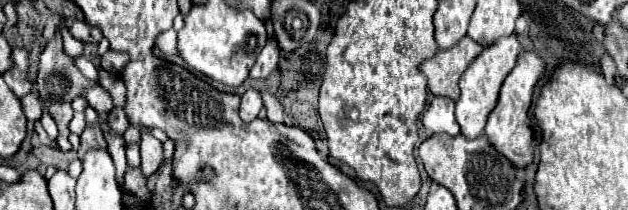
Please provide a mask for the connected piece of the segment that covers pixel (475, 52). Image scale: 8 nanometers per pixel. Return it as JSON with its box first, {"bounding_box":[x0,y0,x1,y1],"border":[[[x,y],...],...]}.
{"bounding_box":[419,36,483,100],"border":[[[465,36],[457,46],[449,50],[439,50],[433,58],[425,60],[419,68],[427,76],[429,90],[437,96],[447,96],[451,100],[459,98],[459,78],[467,70],[467,66],[473,62],[475,56],[479,56],[483,50],[481,44],[473,42],[473,38]]]}

